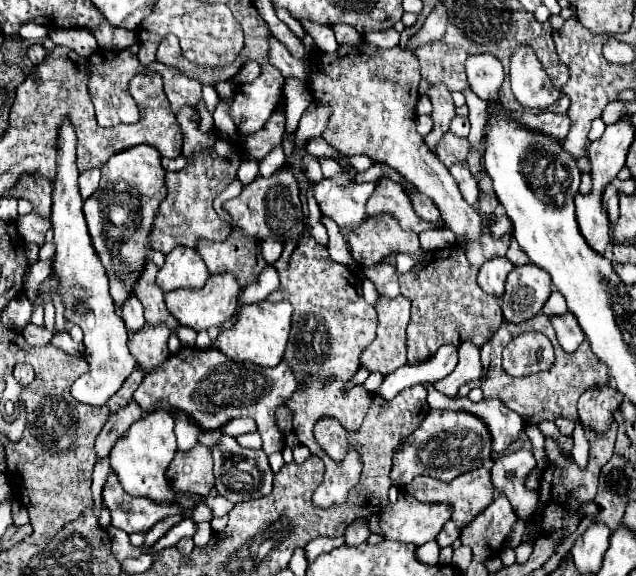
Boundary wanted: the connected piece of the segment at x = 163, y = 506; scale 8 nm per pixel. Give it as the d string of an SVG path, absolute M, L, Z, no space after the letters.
M114 473L108 475L108 485L104 487L104 505L112 513L112 525L126 533L146 533L152 525L170 515L182 515L184 519L192 517L192 509L182 509L176 503L154 503L128 495Z

